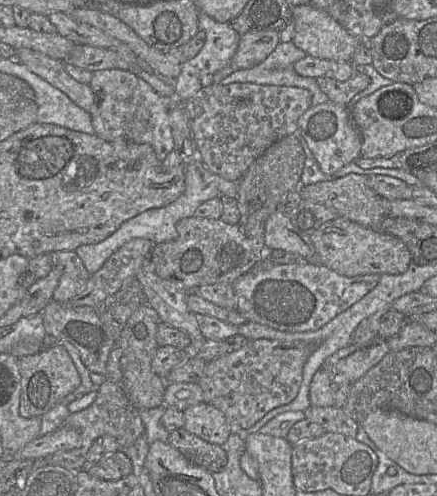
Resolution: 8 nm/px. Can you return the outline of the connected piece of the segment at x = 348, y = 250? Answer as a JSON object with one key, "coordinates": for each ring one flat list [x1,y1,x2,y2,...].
{"coordinates":[[344,217,324,223,310,237,317,263,347,277,366,274,402,274,412,262,407,246,398,238,378,229,361,226]]}

